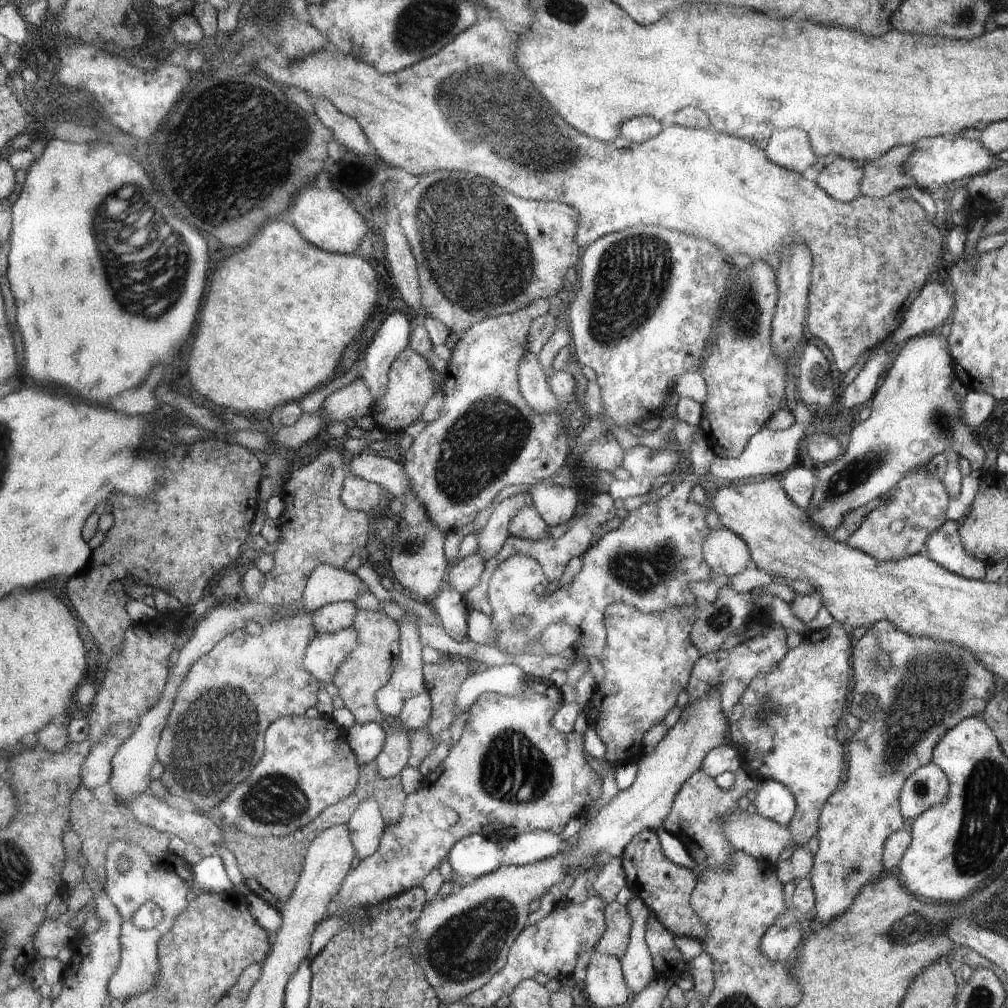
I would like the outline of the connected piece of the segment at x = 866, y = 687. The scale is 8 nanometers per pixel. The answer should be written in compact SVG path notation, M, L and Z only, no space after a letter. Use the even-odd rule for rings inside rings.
M888 621L875 622L859 640L853 642L851 650L851 670L853 670L853 690L851 690L851 698L847 703L848 708L845 712L851 713L859 721L859 728L851 733L851 736L844 744L845 754L845 768L843 769L843 776L840 784L835 788L834 792L826 799L826 802L821 808L818 822L817 822L817 836L819 837L819 844L817 844L817 852L812 857L812 866L808 873L808 880L811 884L814 895L814 921L817 923L830 922L835 916L842 914L847 908L853 898L858 894L858 891L867 883L873 883L875 878L881 874L884 869L882 864L882 847L885 838L893 832L902 829L903 818L900 814L900 807L898 797L905 783L905 780L921 766L930 763L933 746L947 733L955 724L968 717L976 717L981 714L987 702L992 698L995 691L994 676L987 670L983 669L967 652L964 652L958 647L947 645L946 643L936 642L934 639L926 637L907 635L902 631L897 630ZM881 653L885 653L891 662L891 669L885 673L878 670L877 660ZM866 695L875 696L878 699L877 709L873 717L866 718L863 715L864 697Z

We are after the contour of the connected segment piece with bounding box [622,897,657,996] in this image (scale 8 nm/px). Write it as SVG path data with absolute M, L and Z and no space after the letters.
M640 897L627 906L634 919L634 926L630 946L622 959L622 970L629 989L637 996L651 985L657 972L646 942L648 915L651 910Z

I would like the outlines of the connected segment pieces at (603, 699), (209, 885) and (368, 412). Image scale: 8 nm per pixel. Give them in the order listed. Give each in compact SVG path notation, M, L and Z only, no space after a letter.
M614 603L606 609L608 642L599 658L603 666L603 681L587 705L587 717L606 746L605 759L612 766L638 764L645 756L643 738L656 724L663 722L677 704L681 690L690 685L695 666L699 662L699 648L692 642L693 626L699 608L695 605L673 606L663 613L645 613L636 604Z
M207 852L191 870L195 874L195 885L204 893L220 894L234 890L225 862L212 852Z
M362 377L329 395L322 404L323 430L333 422L343 422L350 418L359 420L363 416L371 416L374 412L371 388Z

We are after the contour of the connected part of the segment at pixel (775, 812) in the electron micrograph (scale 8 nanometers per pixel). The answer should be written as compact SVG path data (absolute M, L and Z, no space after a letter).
M759 777L750 811L762 815L778 826L787 827L795 815L796 803L789 790L780 783Z

